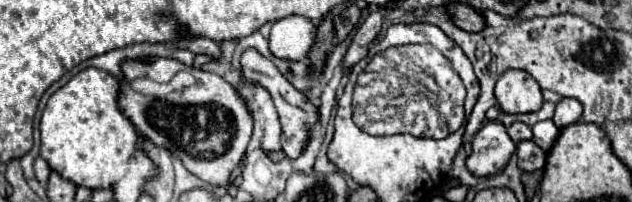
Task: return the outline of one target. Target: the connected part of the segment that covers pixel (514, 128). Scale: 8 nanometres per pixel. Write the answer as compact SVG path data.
M512 123L508 127L508 135L512 137L514 143L520 143L524 139L532 139L532 129L528 125L524 125L524 123Z

